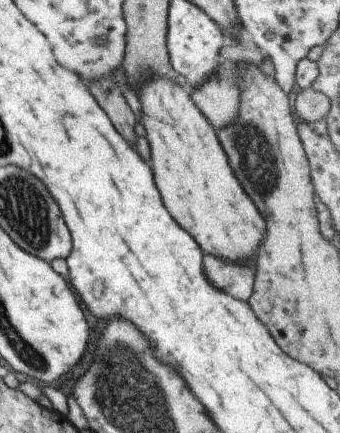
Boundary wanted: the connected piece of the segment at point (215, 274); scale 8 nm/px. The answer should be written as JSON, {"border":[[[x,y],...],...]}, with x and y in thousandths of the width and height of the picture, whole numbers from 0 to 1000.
{"border":[[[600,587],[600,633],[612,651],[629,656],[629,665],[676,679],[682,688],[700,688],[718,697],[744,677],[750,614],[753,594],[741,603],[671,610]]]}

